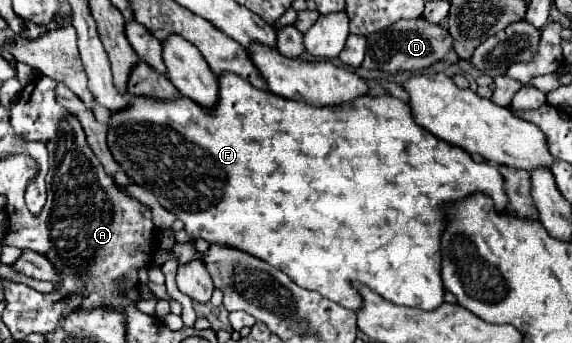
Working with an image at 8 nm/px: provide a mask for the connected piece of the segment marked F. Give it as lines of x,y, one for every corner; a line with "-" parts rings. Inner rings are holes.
222,74
218,82
220,82
220,102
212,112
204,108
200,110
200,106
196,106
196,102
188,98
180,98
172,102
154,102
154,98
130,98
132,106
128,110
114,112
108,126
108,146
116,162
138,186
148,188
166,210
176,212
176,216
186,224
186,232
192,236
192,242
196,236
200,236
208,242
218,242
218,244
244,250
256,258
262,258
270,266
282,270
298,286
314,290
348,310
360,310
362,306
362,298
354,290
352,282
370,286
382,298
398,306
434,310
436,306
444,304
444,284
440,276
440,268
442,268
440,236
446,230
446,210
444,210
446,204
456,204
458,200
464,200
472,194
486,194
494,200
494,208
498,212
508,210
508,196
502,184
504,178
498,174
496,166
486,162
476,164
466,150
460,150
448,142
440,142
440,138
436,138
434,134
428,134
428,130
418,126
416,120
412,118
410,106
390,94
376,96
376,98
360,96
352,104
342,104
334,108
328,108
328,106
316,108
306,102
296,102
296,100
276,96
272,92
258,90
236,74

